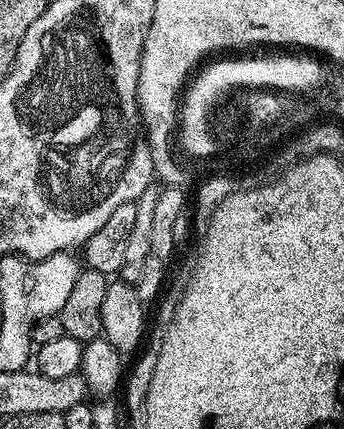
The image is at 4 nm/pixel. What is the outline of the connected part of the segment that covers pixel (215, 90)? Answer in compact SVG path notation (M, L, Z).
M282 53L286 55L270 55L268 57L252 57L250 59L226 59L224 61L216 61L210 64L198 77L197 75L191 80L182 97L179 110L179 126L178 126L178 145L190 155L192 159L199 160L201 155L212 151L212 141L208 135L208 125L206 125L206 117L210 107L214 105L214 101L232 85L248 85L248 83L270 83L270 85L282 85L282 87L294 87L294 89L310 89L314 91L314 85L318 82L318 77L326 77L326 75L318 75L318 70L323 67L319 60L314 60L313 56L300 53L298 57L294 57L292 53Z

